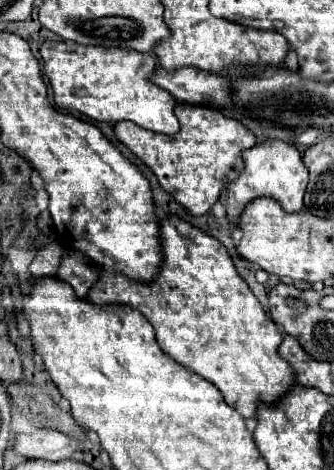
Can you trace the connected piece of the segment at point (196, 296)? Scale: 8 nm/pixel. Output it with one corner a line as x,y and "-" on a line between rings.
173,217
161,221
161,241
163,265
159,277
153,283
137,283
127,279
125,275
115,275
111,283
105,283
101,279
89,291
91,303
119,307
127,305
137,309
153,325
157,343
167,355
211,381
233,409
237,409
245,419
253,419
257,415
259,403
273,405
295,385
295,371
277,353
283,341
283,333
279,333
279,327
271,319
265,319
265,311
259,305
257,297
239,277
231,257
215,237
209,237
189,223
183,223
179,217

